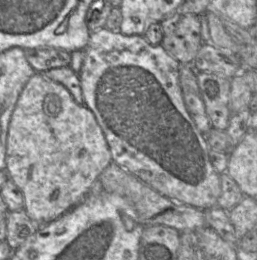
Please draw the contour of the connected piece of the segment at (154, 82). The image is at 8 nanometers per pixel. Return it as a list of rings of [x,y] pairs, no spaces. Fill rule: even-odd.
[[[105,27],[90,33],[89,41],[83,51],[85,56],[78,77],[80,79],[84,105],[93,113],[98,125],[101,127],[111,152],[112,161],[161,195],[177,203],[193,206],[201,210],[218,206],[217,201],[221,195],[220,175],[209,160],[209,145],[205,135],[198,130],[186,109],[179,83],[180,63],[161,44],[152,45],[143,35],[124,35],[118,30],[109,30]]]

